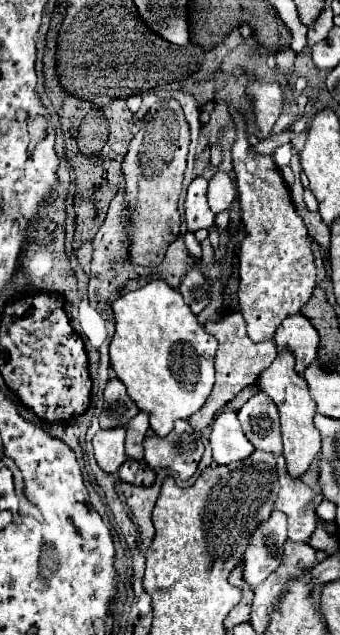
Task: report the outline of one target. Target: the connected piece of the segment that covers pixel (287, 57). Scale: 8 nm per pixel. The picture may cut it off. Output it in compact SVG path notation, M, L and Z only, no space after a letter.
M281 50L275 54L275 60L277 60L277 66L283 70L283 72L291 72L293 68L293 62L295 62L295 52L293 50Z

